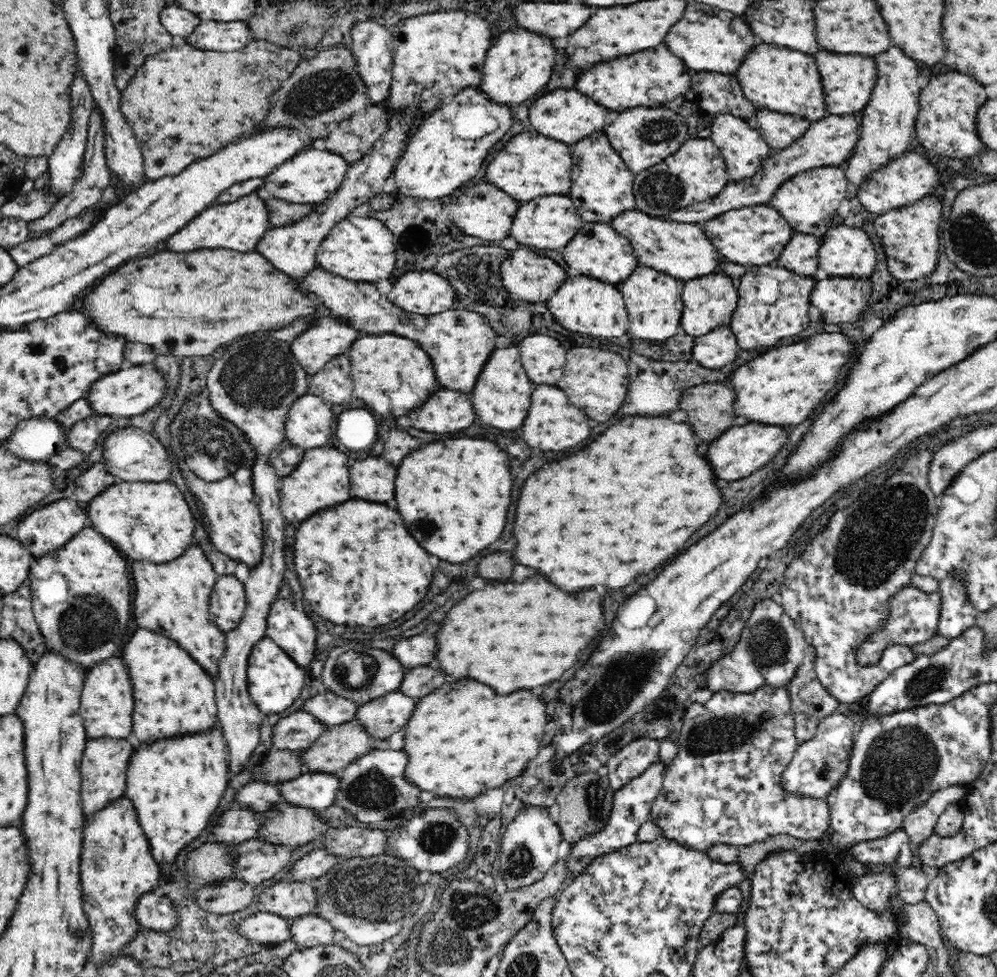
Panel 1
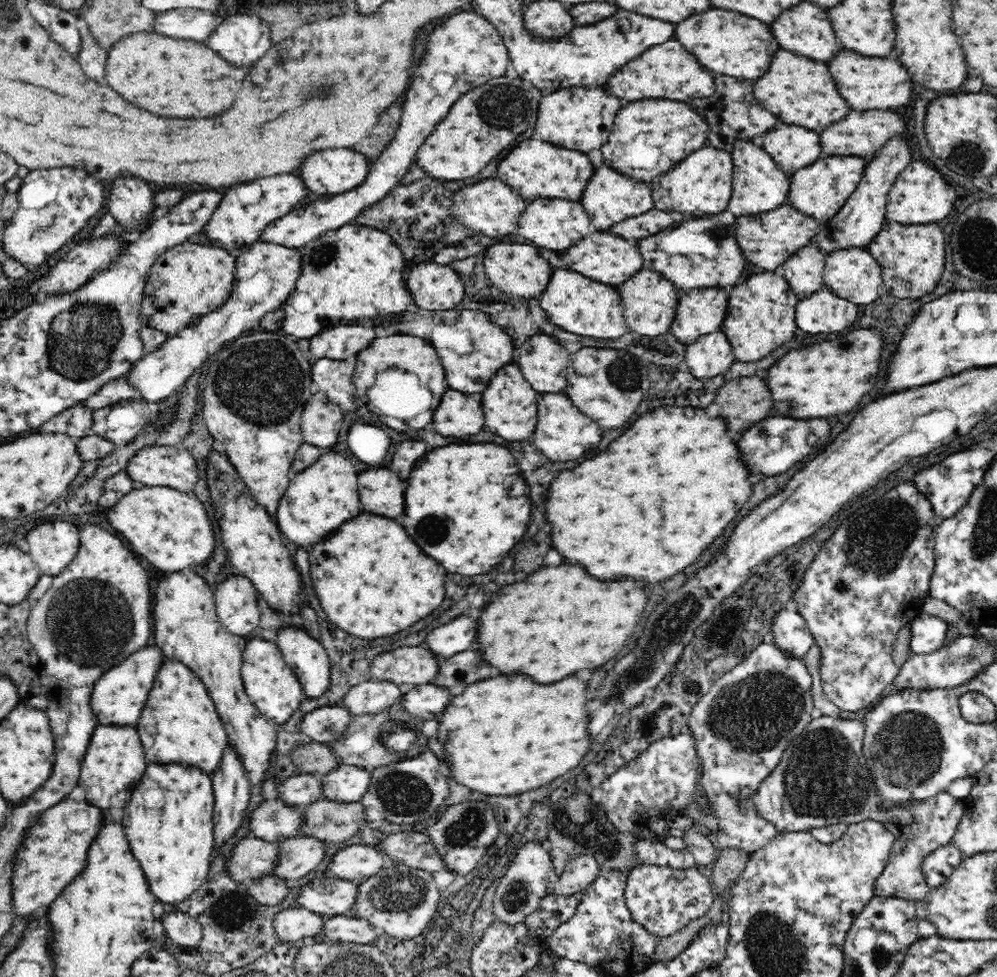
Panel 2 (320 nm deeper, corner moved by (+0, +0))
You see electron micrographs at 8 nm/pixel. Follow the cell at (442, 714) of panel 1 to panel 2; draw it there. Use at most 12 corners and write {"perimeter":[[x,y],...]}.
{"perimeter":[[470,684],[440,720],[456,782],[490,796],[576,768],[588,686]]}

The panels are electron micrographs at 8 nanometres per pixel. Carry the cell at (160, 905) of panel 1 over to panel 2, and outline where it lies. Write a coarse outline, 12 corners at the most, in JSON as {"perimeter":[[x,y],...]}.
{"perimeter":[[165,912],[161,924],[178,948],[192,948],[202,925],[188,914]]}

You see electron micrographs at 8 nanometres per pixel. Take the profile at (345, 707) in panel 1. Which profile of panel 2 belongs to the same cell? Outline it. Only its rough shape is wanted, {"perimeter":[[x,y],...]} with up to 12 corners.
{"perimeter":[[364,681],[344,694],[353,716],[376,714],[398,704],[404,687]]}

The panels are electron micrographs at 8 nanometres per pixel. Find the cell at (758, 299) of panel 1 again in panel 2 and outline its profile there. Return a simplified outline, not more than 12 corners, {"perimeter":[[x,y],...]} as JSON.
{"perimeter":[[772,272],[729,294],[720,331],[736,362],[790,342],[799,299]]}

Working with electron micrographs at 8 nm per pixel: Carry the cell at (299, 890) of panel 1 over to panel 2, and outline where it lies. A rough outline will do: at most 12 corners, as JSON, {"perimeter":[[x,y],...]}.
{"perimeter":[[325,874],[296,903],[325,918],[354,912],[358,881]]}

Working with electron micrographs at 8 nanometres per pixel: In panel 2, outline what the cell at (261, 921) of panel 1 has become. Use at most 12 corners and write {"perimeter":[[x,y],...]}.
{"perimeter":[[302,907],[273,920],[279,942],[319,938],[326,918]]}

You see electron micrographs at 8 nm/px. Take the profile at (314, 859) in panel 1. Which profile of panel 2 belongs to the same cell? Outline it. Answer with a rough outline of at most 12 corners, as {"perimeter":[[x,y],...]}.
{"perimeter":[[346,846],[332,857],[326,875],[366,880],[390,859],[378,846]]}

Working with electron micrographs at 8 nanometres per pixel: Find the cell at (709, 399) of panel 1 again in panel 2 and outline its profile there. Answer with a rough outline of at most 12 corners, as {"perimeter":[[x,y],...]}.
{"perimeter":[[738,377],[716,392],[728,428],[768,416],[762,378]]}

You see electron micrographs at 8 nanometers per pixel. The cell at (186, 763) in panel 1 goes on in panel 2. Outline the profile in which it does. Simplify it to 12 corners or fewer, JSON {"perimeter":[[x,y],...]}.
{"perimeter":[[152,764],[126,838],[165,906],[206,881],[215,796],[194,766]]}

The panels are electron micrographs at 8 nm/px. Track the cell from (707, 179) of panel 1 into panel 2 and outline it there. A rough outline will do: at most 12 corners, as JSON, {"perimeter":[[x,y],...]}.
{"perimeter":[[708,144],[648,183],[654,208],[724,212],[731,153]]}

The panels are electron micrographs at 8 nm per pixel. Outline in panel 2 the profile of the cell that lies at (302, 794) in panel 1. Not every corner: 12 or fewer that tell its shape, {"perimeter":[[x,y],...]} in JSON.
{"perimeter":[[341,763],[320,777],[328,801],[362,800],[370,770]]}

